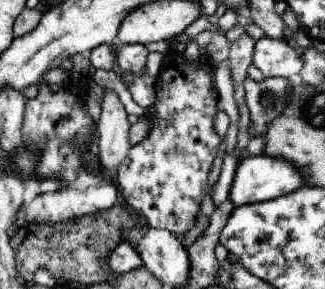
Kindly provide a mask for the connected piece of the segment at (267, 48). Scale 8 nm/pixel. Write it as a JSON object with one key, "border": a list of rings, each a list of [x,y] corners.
{"border":[[[265,36],[256,40],[252,63],[262,71],[264,77],[288,79],[297,79],[304,64],[296,45]]]}

